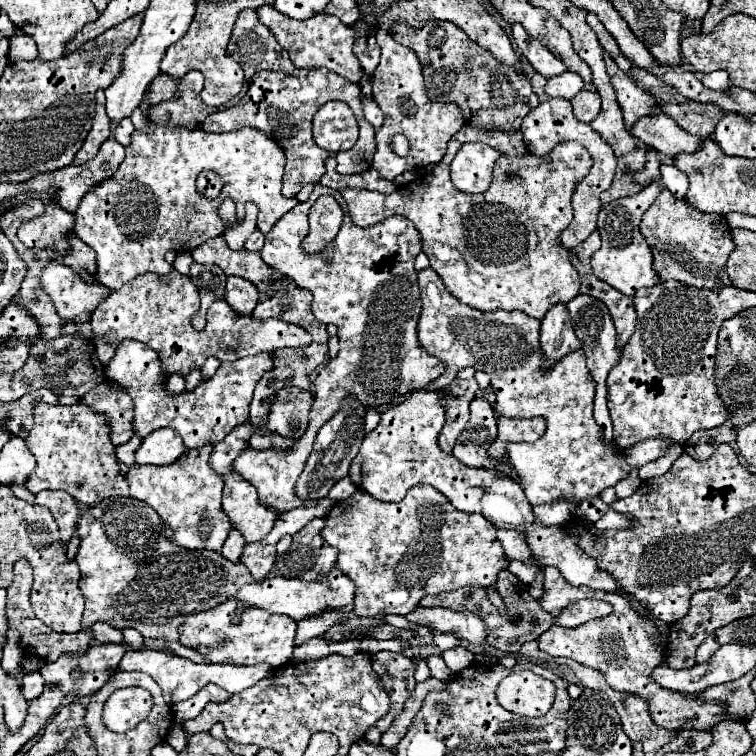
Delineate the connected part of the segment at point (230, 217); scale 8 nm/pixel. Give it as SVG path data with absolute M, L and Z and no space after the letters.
M223 200L221 204L221 218L225 220L225 224L233 224L235 222L235 204L233 200Z

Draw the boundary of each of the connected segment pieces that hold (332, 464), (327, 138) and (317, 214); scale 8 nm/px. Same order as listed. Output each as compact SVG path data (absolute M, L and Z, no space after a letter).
M349 396L341 410L327 422L321 426L321 430L317 432L313 450L307 459L307 464L301 472L301 476L297 478L297 496L301 496L301 500L321 500L329 494L329 490L333 488L333 484L337 480L341 480L343 476L349 474L349 466L353 462L353 458L357 456L361 442L365 438L363 432L363 420L365 420L365 408L361 408L359 400L355 400L353 396Z
M327 102L313 118L313 136L317 146L329 152L349 150L357 142L357 120L343 102Z
M321 196L311 206L311 212L309 212L311 232L303 240L305 252L313 254L313 252L319 252L321 248L325 248L337 236L341 222L343 222L343 210L335 202L335 198L333 196Z

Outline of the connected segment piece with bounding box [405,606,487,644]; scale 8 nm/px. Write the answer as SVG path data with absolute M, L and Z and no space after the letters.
M417 606L405 616L413 624L427 626L435 632L455 634L471 644L483 644L487 628L483 620L473 612L455 612L449 608L423 608Z

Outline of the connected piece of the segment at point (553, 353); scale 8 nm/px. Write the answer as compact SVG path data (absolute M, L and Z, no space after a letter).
M565 304L553 306L541 320L539 346L545 356L541 362L541 370L553 368L553 364L557 364L557 360L563 360L563 356L567 356L569 352L581 350L581 340L577 340L573 332L573 324L569 320Z

